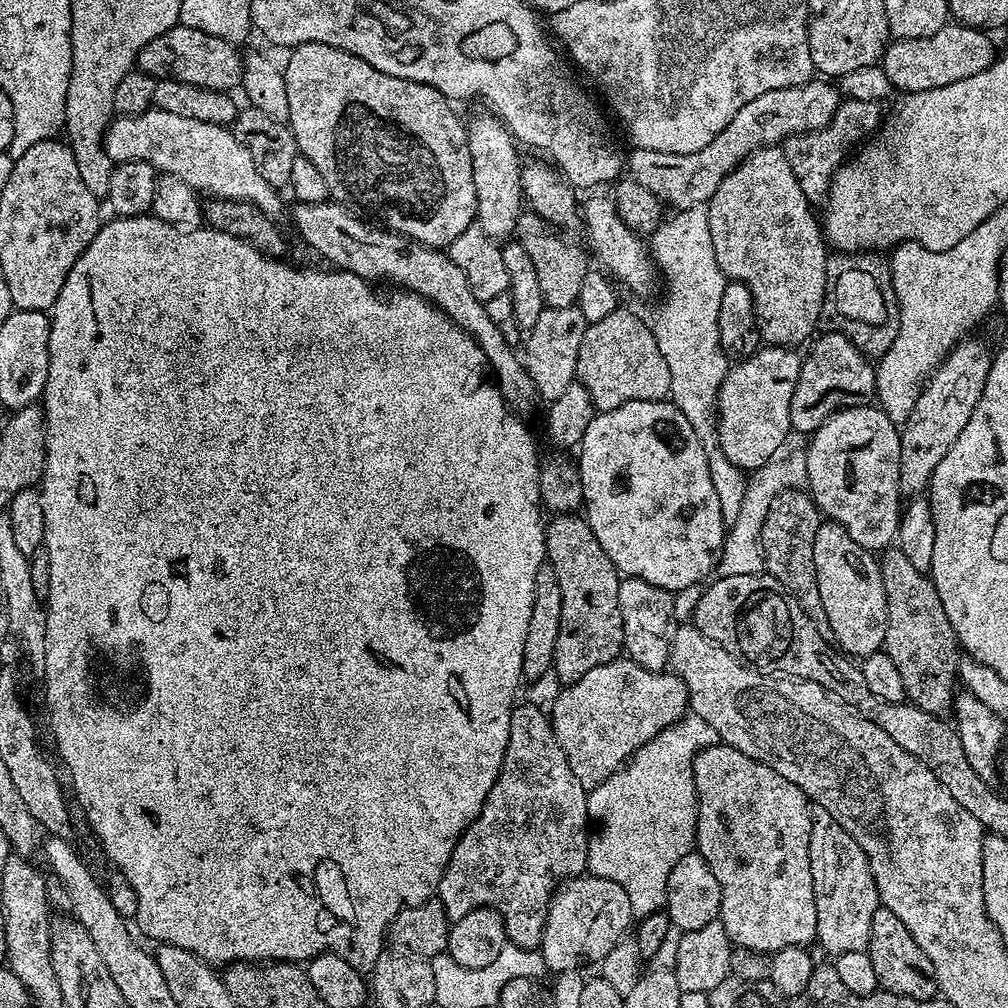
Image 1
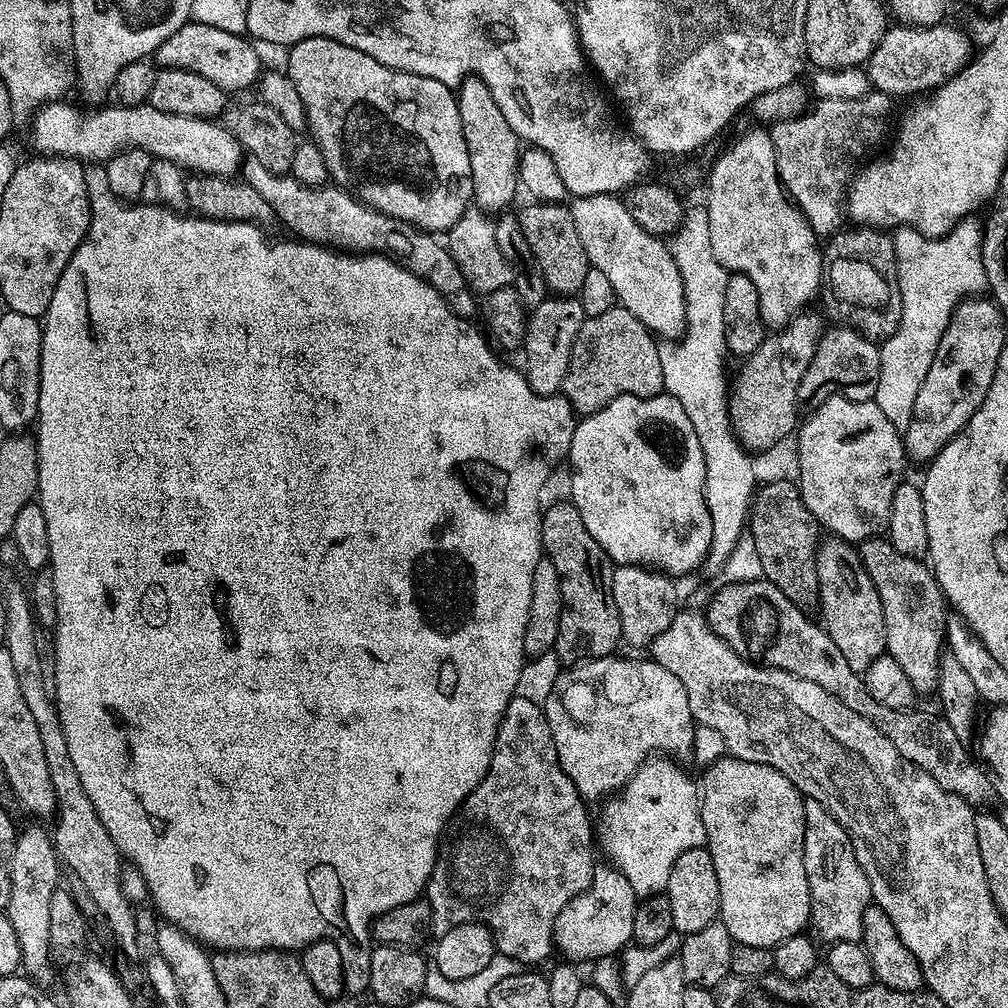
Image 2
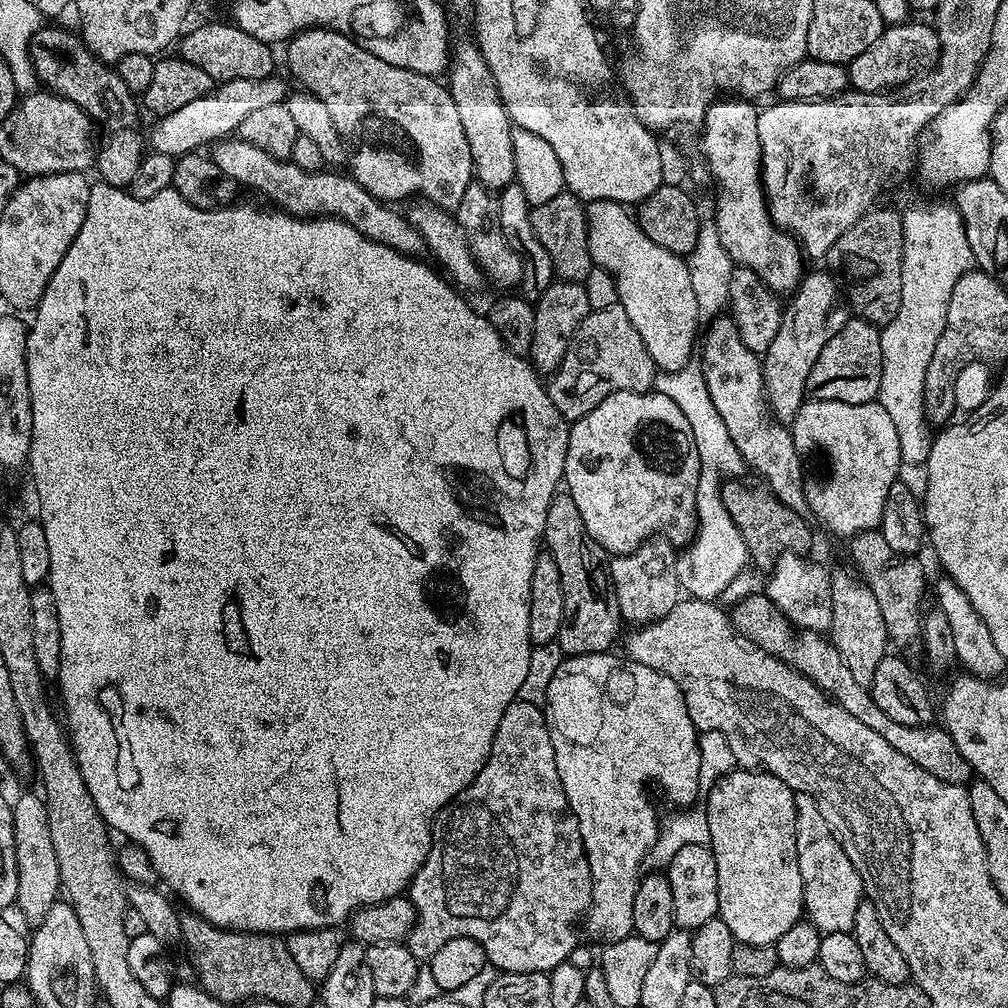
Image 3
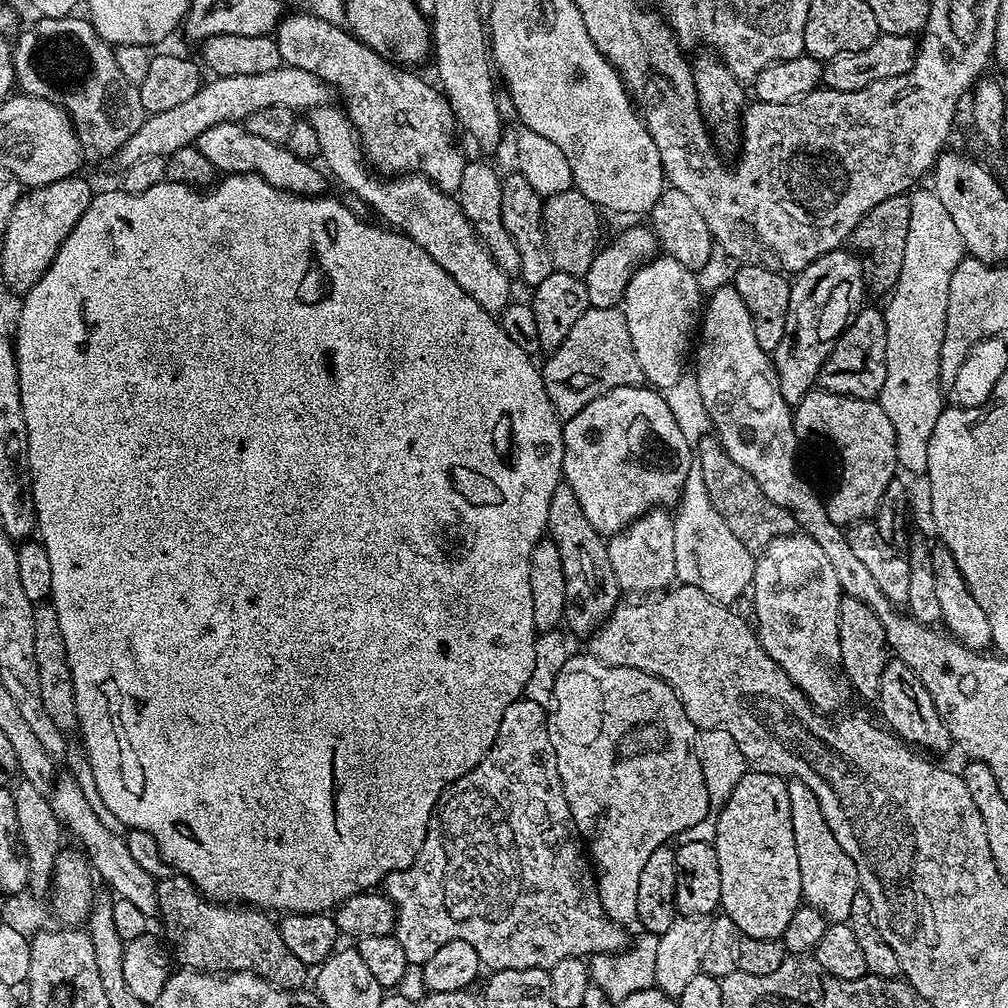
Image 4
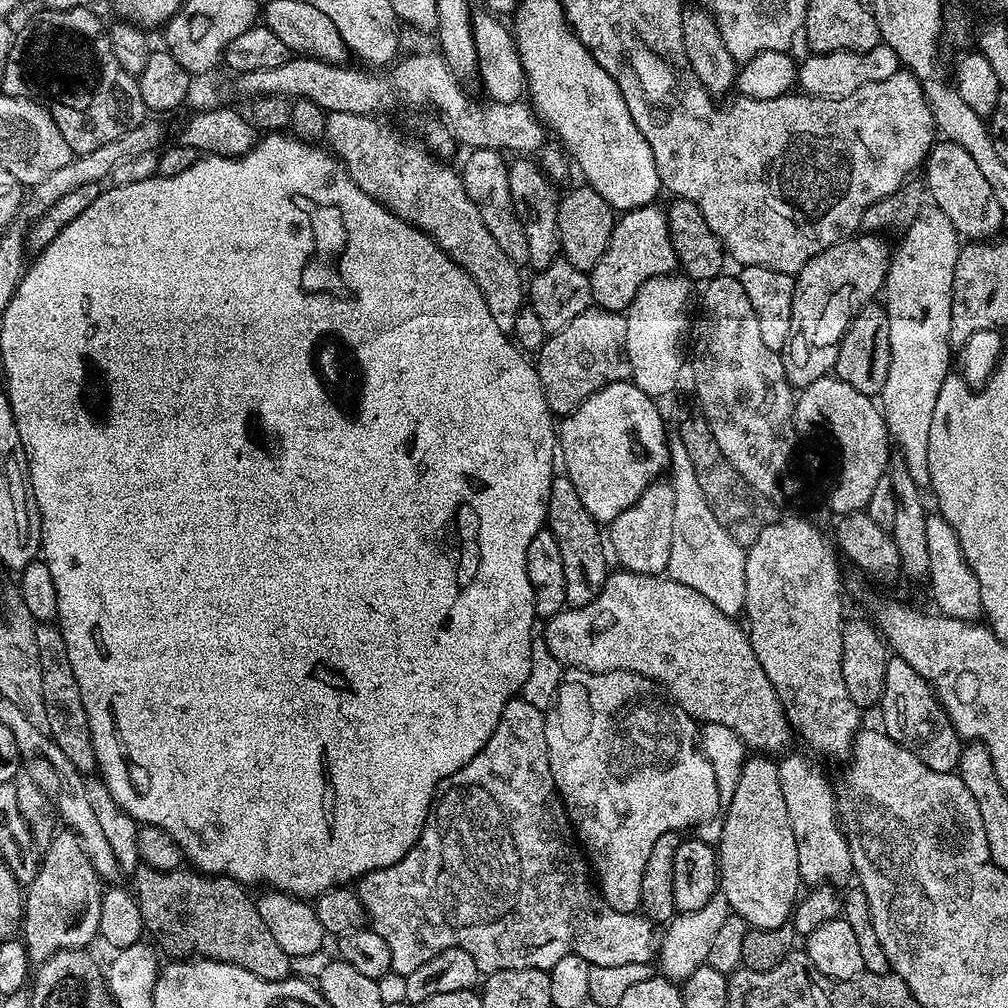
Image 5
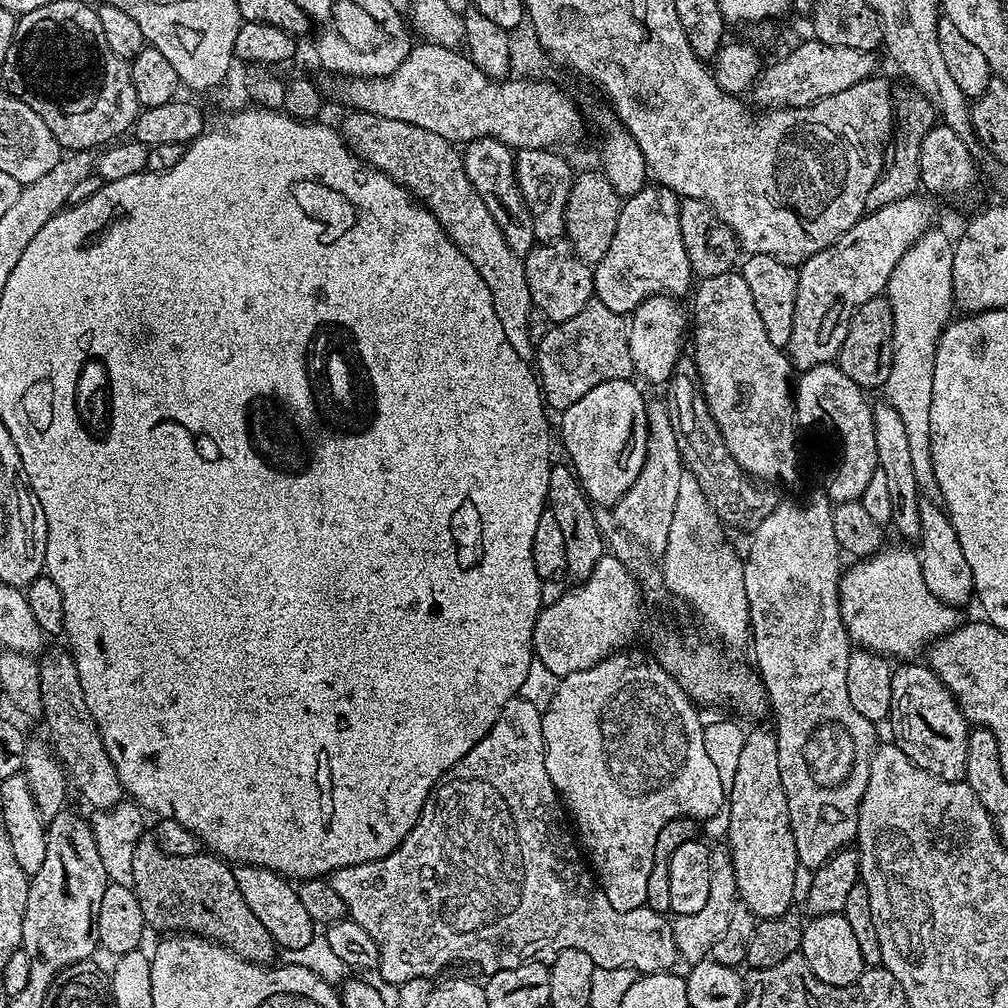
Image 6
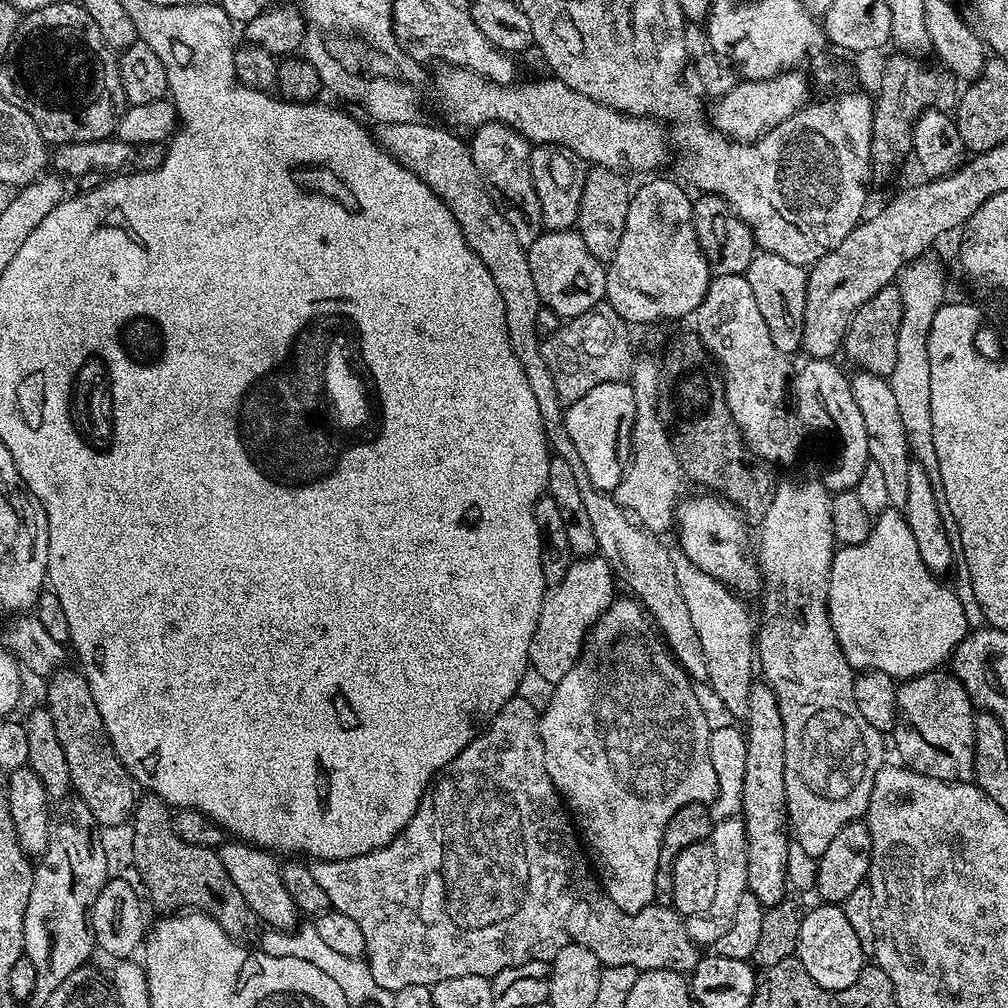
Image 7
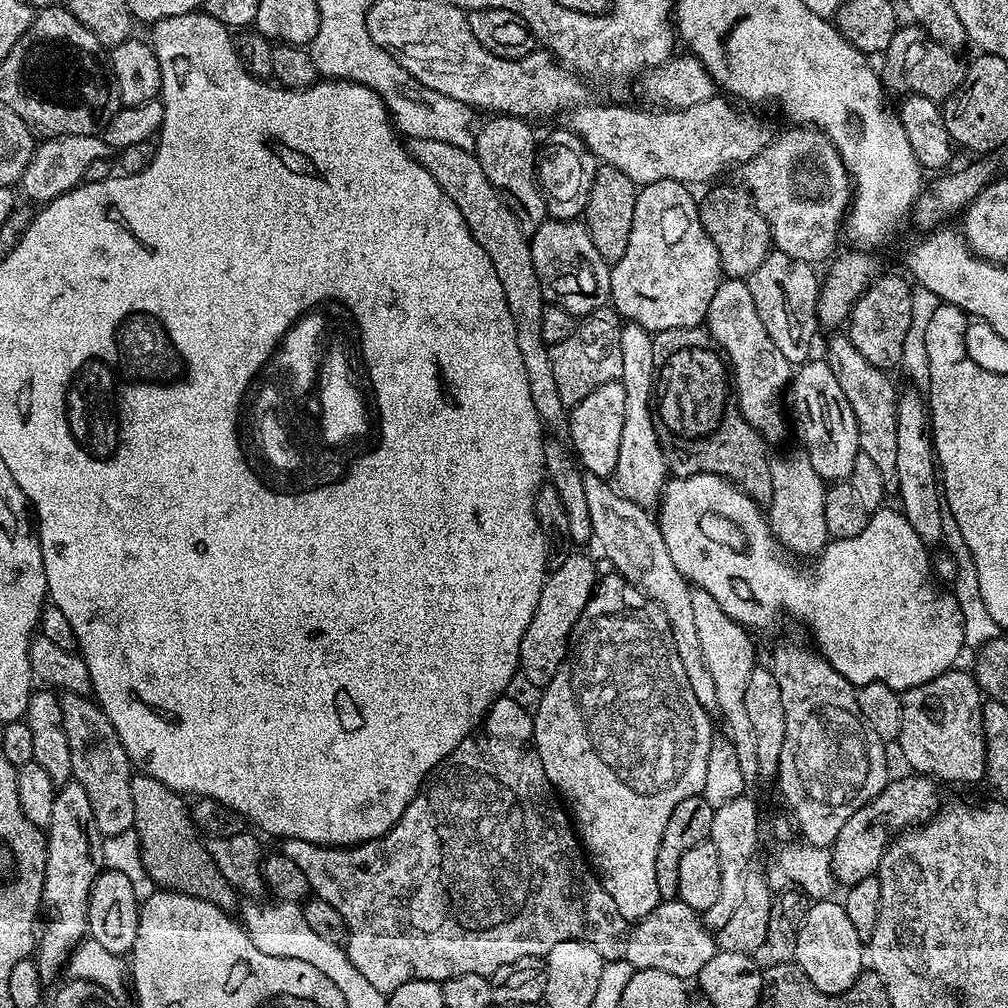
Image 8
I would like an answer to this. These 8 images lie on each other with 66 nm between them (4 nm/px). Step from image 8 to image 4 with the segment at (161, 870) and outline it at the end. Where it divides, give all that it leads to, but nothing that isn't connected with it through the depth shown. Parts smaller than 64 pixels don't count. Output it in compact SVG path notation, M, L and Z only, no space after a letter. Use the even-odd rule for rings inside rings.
M169 874L157 883L156 911L171 955L176 955L180 963L177 965L185 969L213 974L251 972L278 988L289 990L303 989L304 979L309 979L309 969L290 954L286 942L282 942L277 921L272 921L267 911L209 900L196 891L192 881L179 874Z

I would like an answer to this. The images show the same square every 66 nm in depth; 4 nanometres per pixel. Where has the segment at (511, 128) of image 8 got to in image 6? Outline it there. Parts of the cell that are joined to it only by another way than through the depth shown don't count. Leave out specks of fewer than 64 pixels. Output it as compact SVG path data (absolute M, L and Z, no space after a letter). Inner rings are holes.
M483 136L477 140L467 141L463 149L464 169L466 178L484 197L486 210L494 214L494 222L498 222L498 230L502 230L502 238L506 238L506 246L514 250L514 254L521 258L527 256L528 251L535 248L538 241L534 234L534 218L522 198L522 190L518 186L516 177L516 158L513 149L506 147L500 140L493 136Z

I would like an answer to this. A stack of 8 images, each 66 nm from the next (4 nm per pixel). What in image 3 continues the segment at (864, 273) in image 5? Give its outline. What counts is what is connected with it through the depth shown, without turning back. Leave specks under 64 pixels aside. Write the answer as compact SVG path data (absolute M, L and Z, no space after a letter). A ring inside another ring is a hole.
M809 271L800 281L796 291L791 293L789 302L784 308L782 326L778 326L778 335L770 342L770 350L763 357L764 391L768 398L768 407L773 416L781 422L796 419L798 410L806 399L806 378L810 378L810 369L818 362L818 354L822 354L822 346L830 342L830 338L838 327L836 320L836 299L840 296L840 288L831 271Z

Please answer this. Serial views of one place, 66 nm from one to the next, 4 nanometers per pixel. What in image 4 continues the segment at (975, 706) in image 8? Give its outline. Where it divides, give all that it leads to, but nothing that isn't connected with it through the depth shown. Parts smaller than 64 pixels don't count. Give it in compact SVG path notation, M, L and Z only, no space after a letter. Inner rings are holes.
M889 659L886 670L882 670L878 707L884 715L883 723L913 749L928 753L944 752L947 748L953 747L950 734L944 723L940 721L938 710L934 710L934 698L926 694L926 686L922 686L914 670L910 670L910 666L906 666L901 660Z

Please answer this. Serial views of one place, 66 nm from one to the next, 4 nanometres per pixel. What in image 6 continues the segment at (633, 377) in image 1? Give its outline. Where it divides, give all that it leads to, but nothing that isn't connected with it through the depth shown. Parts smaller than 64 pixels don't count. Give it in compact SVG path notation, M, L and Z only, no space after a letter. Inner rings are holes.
M595 298L589 300L574 318L563 320L560 324L552 324L548 333L535 345L534 368L538 373L541 389L544 393L544 402L549 409L563 410L574 406L586 390L598 386L607 380L622 380L633 375L630 356L630 342L628 341L629 321L610 306L602 306L602 302Z

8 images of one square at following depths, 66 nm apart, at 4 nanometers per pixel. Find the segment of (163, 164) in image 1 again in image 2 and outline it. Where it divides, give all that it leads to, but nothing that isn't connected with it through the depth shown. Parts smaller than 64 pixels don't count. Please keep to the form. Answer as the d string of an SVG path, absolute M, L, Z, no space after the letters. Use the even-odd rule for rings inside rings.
M69 102L45 104L30 121L32 127L33 153L41 156L61 156L81 162L104 162L108 157L115 156L117 152L124 152L128 148L141 148L158 160L169 160L179 168L205 172L208 176L235 177L242 168L242 149L236 141L235 135L224 128L219 128L216 122L199 116L171 116L162 110L154 110L150 103L133 104L131 106L115 106L88 110L92 112L79 112Z

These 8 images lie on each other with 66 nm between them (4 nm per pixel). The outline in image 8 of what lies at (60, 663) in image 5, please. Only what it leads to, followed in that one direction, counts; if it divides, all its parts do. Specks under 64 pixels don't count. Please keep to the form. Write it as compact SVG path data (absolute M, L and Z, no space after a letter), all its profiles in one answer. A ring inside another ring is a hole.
M66 692L60 696L62 708L62 730L66 730L66 743L70 745L70 766L72 779L77 780L90 797L90 810L94 810L94 822L98 826L101 837L120 835L124 831L133 829L134 822L134 797L130 794L130 782L134 775L132 760L126 754L110 718L96 703L95 699L79 696L73 692Z

